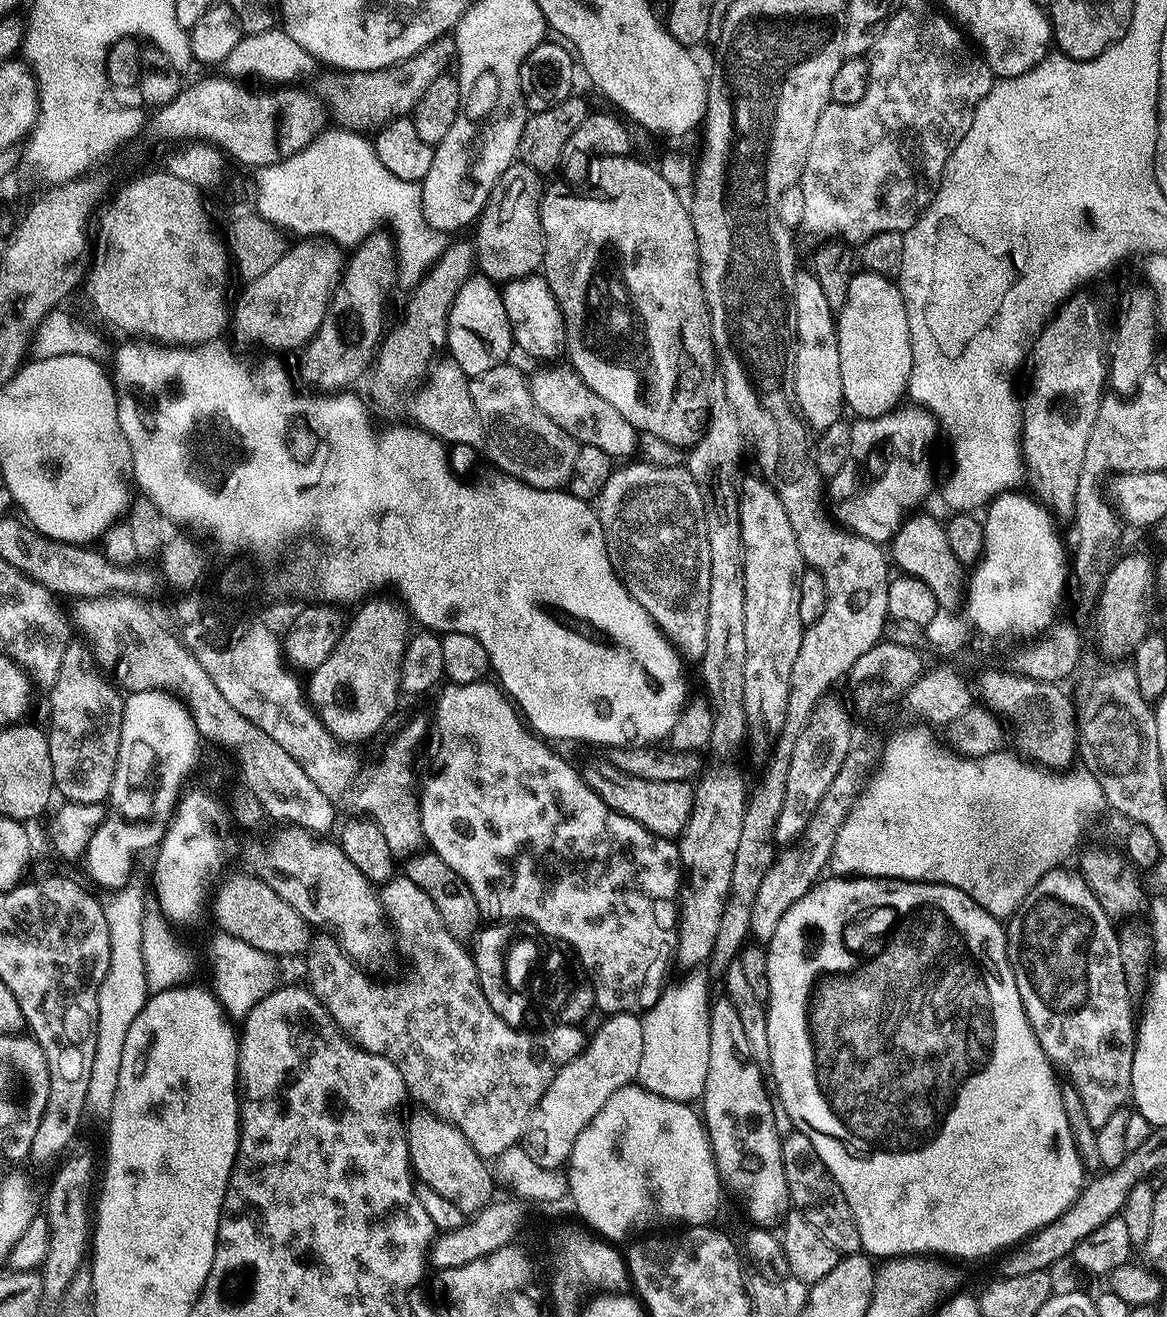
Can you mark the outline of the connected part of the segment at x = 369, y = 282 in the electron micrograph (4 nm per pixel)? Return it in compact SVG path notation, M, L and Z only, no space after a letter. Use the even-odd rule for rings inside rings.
M377 230L372 235L368 236L364 241L360 244L355 245L354 251L356 252L347 257L344 273L340 279L340 284L336 288L336 292L333 294L333 298L329 303L328 309L325 312L325 316L322 318L321 326L317 331L313 334L311 340L308 341L307 344L303 345L302 352L304 352L304 357L300 360L300 370L304 374L305 378L308 380L313 380L314 383L318 384L319 389L322 390L342 390L347 386L352 386L348 384L352 384L356 379L359 378L360 375L363 374L364 371L369 371L370 365L374 360L374 353L377 351L378 345L382 339L382 331L380 332L380 306L384 302L384 283L387 282L388 279L393 279L394 276L394 244L393 241L385 235L383 236L383 231Z

